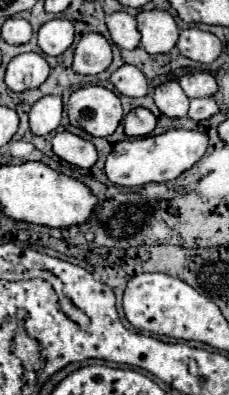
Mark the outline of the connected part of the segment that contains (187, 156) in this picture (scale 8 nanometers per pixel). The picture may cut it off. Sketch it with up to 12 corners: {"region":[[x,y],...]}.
{"region":[[168,130],[118,142],[116,186],[168,182],[192,168],[208,134]]}

